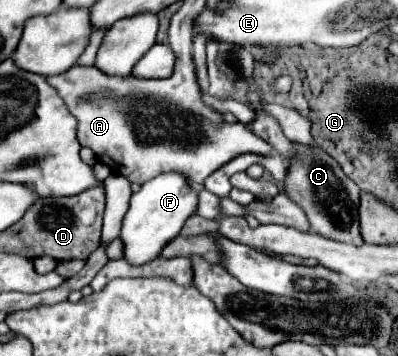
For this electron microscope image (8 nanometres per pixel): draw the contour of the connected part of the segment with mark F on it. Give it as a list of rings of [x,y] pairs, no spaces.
[[[162,173],[150,181],[146,181],[140,191],[132,193],[130,207],[122,219],[120,241],[124,245],[124,259],[130,265],[144,265],[150,259],[160,257],[160,251],[180,235],[186,219],[196,211],[198,195],[186,183],[184,175],[178,173]]]

